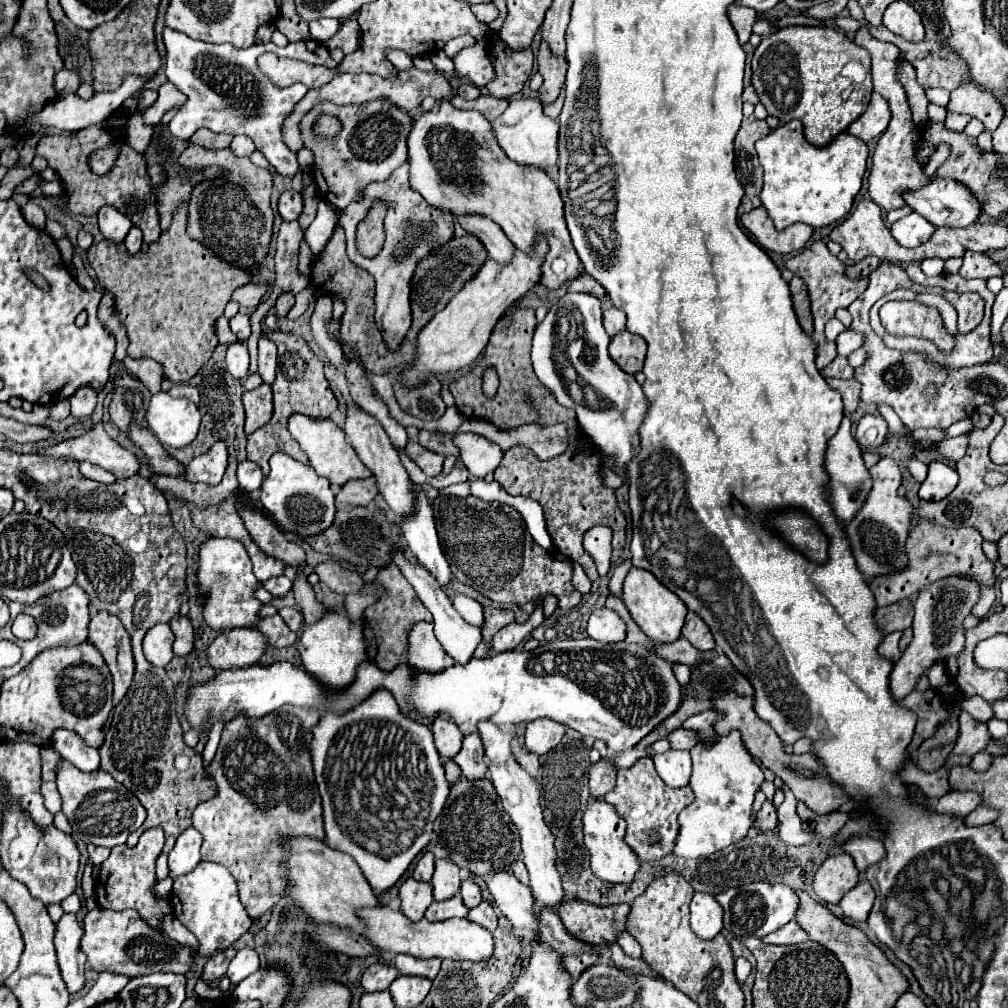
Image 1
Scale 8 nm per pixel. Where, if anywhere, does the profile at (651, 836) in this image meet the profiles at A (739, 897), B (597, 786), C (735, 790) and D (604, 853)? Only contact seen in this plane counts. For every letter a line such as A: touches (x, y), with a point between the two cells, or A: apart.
A: apart
B: touches (614, 787)
C: touches (678, 819)
D: touches (625, 827)

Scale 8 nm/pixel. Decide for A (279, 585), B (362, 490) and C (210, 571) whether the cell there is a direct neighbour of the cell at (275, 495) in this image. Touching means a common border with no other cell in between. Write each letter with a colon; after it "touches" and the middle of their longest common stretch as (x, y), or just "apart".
A: apart
B: touches (334, 498)
C: apart

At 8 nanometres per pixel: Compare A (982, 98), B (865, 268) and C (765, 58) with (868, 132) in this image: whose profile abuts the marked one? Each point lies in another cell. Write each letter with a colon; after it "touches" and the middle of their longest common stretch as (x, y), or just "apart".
A: apart
B: apart
C: touches (862, 113)

